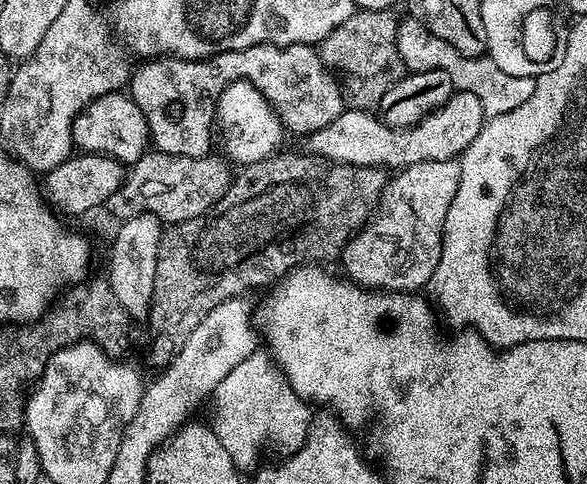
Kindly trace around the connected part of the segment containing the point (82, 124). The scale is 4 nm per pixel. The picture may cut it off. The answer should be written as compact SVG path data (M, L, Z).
M112 91L103 97L92 99L79 112L73 123L73 142L78 152L106 155L126 165L139 161L139 157L143 157L151 147L147 117L143 117L134 100L121 91Z

